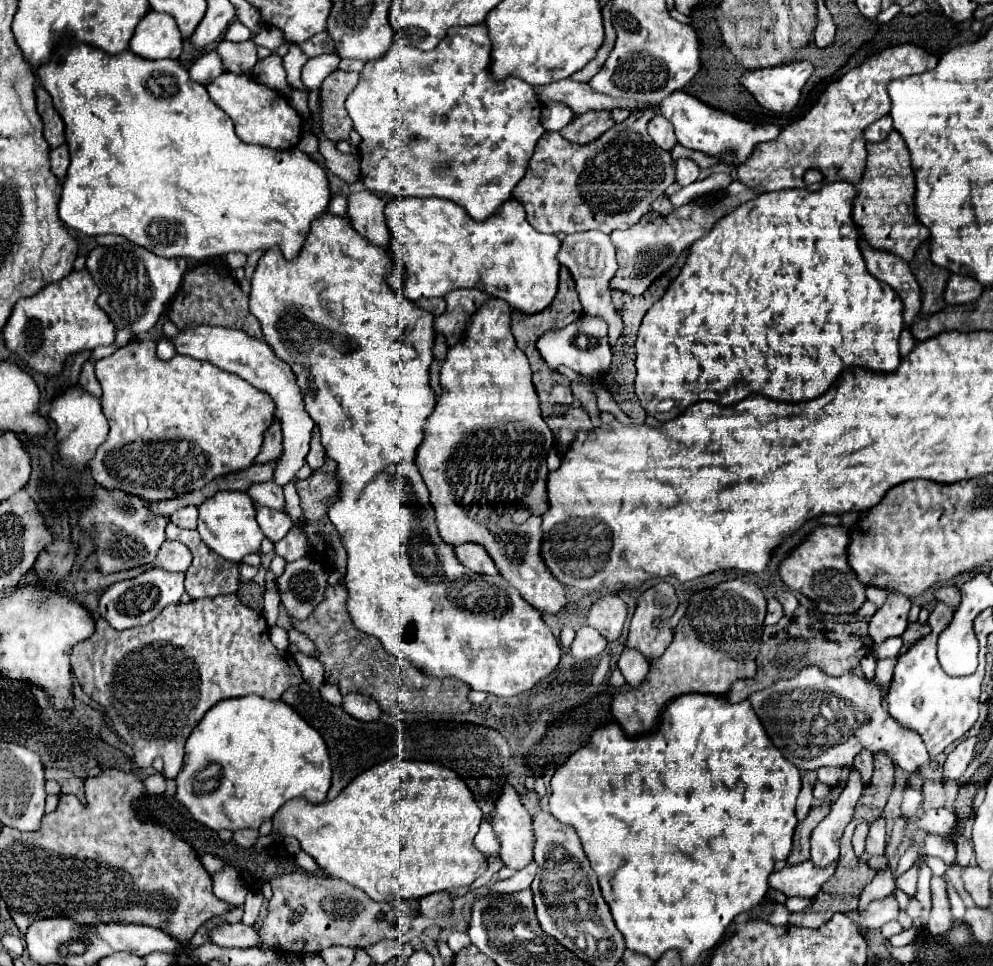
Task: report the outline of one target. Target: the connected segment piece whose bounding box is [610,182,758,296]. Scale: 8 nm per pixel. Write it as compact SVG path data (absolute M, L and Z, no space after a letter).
M732 182L726 190L710 196L700 196L680 208L674 208L670 214L662 216L656 212L644 214L640 222L628 230L616 230L610 234L614 246L616 246L616 260L618 260L618 270L610 282L610 290L620 290L632 296L640 296L648 290L648 286L660 278L664 272L668 272L678 256L698 238L708 234L714 224L724 218L728 212L738 208L740 204L756 198L758 194L752 192L750 188L742 186L740 182Z

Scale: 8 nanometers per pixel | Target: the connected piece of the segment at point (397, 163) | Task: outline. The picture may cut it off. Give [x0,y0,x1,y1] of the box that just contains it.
[346,26,546,220]

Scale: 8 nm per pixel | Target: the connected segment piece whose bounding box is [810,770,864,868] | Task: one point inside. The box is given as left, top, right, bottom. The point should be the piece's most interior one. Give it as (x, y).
(825, 841)

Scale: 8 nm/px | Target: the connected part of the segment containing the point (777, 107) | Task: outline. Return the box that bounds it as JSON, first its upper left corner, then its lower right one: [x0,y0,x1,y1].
[740,62,814,114]

